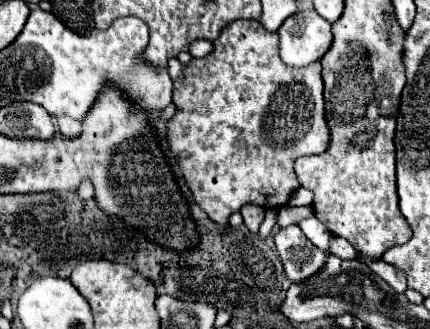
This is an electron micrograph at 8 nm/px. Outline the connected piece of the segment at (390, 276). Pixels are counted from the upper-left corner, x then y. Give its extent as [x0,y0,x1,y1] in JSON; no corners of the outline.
[369,260,407,292]

